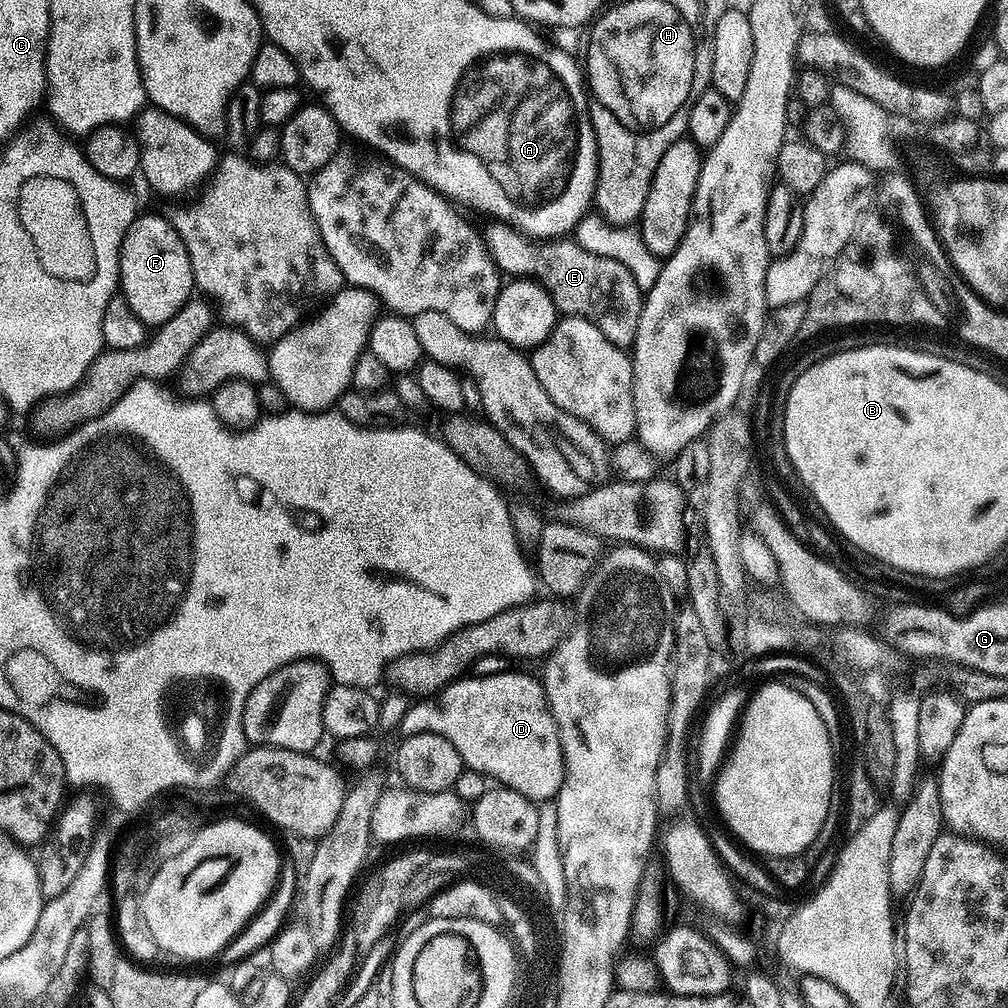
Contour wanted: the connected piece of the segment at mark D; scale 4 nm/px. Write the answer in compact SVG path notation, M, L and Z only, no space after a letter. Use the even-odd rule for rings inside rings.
M499 672L493 676L465 675L440 689L434 698L412 702L398 729L401 737L414 734L438 734L451 742L465 768L487 776L489 781L514 790L533 802L551 801L559 796L564 781L564 755L554 714L548 705L543 683L524 672Z

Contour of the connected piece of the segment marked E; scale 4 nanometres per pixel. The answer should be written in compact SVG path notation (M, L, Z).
M488 222L482 228L482 239L497 269L508 278L531 278L543 284L551 296L557 313L564 316L585 316L610 342L631 349L636 342L638 322L642 318L645 293L641 292L634 274L614 262L590 254L572 238L533 238L503 222Z

